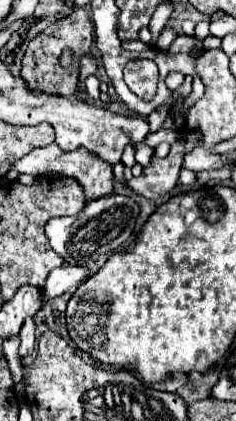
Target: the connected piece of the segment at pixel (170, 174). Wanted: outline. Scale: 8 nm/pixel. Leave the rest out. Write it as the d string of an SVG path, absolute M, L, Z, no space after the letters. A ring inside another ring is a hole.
M179 144L171 145L171 151L165 159L153 159L153 163L143 171L141 177L133 177L127 185L147 199L159 199L173 191L179 183L179 171L183 167L185 151Z

